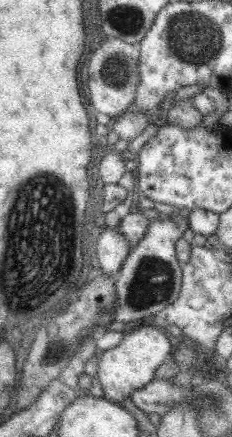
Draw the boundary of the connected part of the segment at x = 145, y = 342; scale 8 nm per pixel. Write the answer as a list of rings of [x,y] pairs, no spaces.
[[[139,326],[135,330],[124,332],[124,336],[119,345],[103,352],[98,359],[97,376],[99,386],[103,390],[103,399],[118,403],[145,384],[151,382],[157,368],[171,358],[171,347],[173,339],[166,331],[155,326]]]

